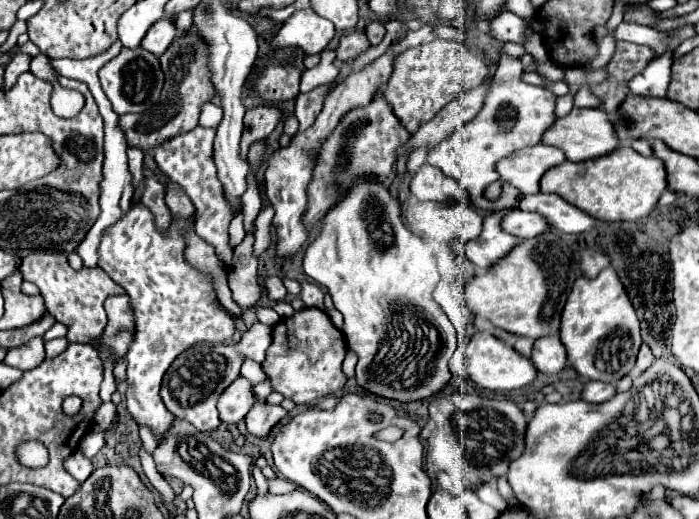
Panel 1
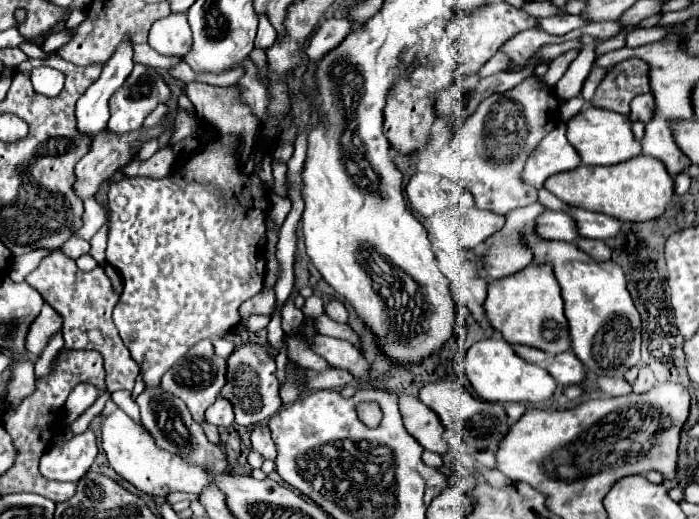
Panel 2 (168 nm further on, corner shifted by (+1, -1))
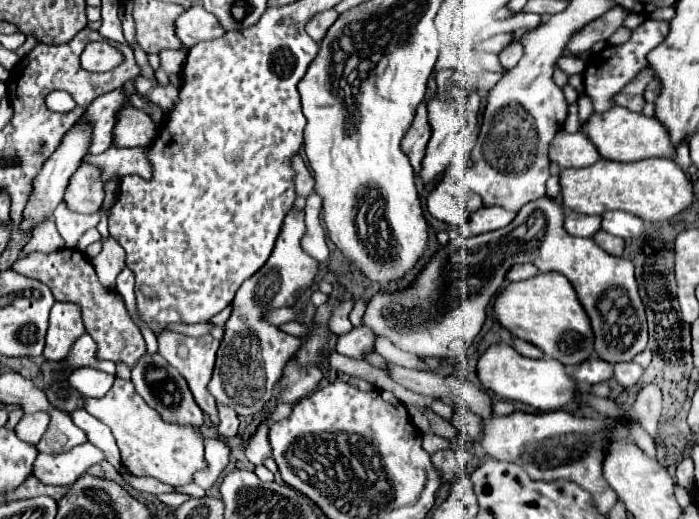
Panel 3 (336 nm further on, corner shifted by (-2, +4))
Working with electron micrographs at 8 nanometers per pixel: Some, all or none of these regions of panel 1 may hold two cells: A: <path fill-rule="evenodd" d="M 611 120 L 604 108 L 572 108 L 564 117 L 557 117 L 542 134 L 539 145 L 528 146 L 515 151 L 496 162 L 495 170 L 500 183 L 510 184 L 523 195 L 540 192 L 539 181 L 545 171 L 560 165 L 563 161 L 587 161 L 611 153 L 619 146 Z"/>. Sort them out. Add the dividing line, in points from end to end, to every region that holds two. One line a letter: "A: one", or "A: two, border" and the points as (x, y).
A: two, border (540, 142), (559, 148), (567, 159)

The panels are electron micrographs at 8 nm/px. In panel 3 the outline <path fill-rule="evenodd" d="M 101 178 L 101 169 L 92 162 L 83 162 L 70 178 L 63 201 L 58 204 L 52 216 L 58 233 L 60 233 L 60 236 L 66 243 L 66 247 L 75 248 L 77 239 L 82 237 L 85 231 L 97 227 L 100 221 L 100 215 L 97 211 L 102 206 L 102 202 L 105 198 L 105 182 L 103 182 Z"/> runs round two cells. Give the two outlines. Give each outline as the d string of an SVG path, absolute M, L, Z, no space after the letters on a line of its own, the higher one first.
M83 162L74 171L66 187L63 201L76 213L96 213L105 198L102 171L92 162Z
M61 201L54 210L53 221L66 247L75 248L75 243L85 231L96 228L100 221L98 212L82 214L72 211L65 201Z

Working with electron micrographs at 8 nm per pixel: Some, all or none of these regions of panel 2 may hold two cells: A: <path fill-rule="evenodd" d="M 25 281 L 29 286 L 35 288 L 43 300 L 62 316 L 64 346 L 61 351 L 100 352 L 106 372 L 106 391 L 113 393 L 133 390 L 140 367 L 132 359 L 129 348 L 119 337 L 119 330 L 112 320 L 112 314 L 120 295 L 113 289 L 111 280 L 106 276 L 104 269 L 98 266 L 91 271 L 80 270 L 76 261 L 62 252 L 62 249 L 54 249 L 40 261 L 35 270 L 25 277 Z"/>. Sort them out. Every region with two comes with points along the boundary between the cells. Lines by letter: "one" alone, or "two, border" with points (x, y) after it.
A: one

